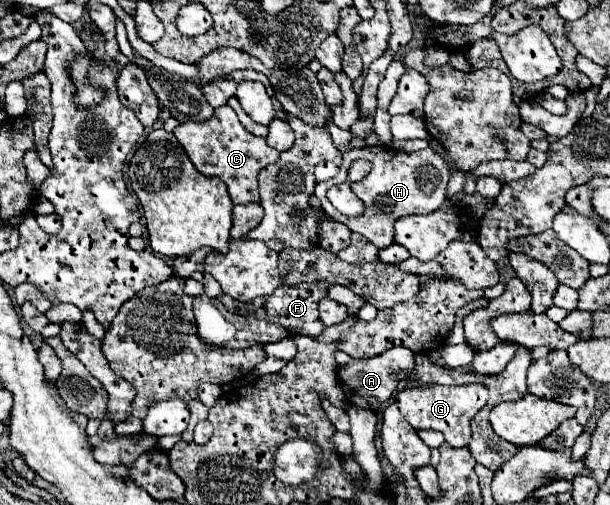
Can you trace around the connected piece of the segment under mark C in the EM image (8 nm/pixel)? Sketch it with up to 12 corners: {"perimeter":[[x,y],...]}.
{"perimeter":[[230,106],[174,136],[234,204],[260,202],[258,172],[278,160]]}

